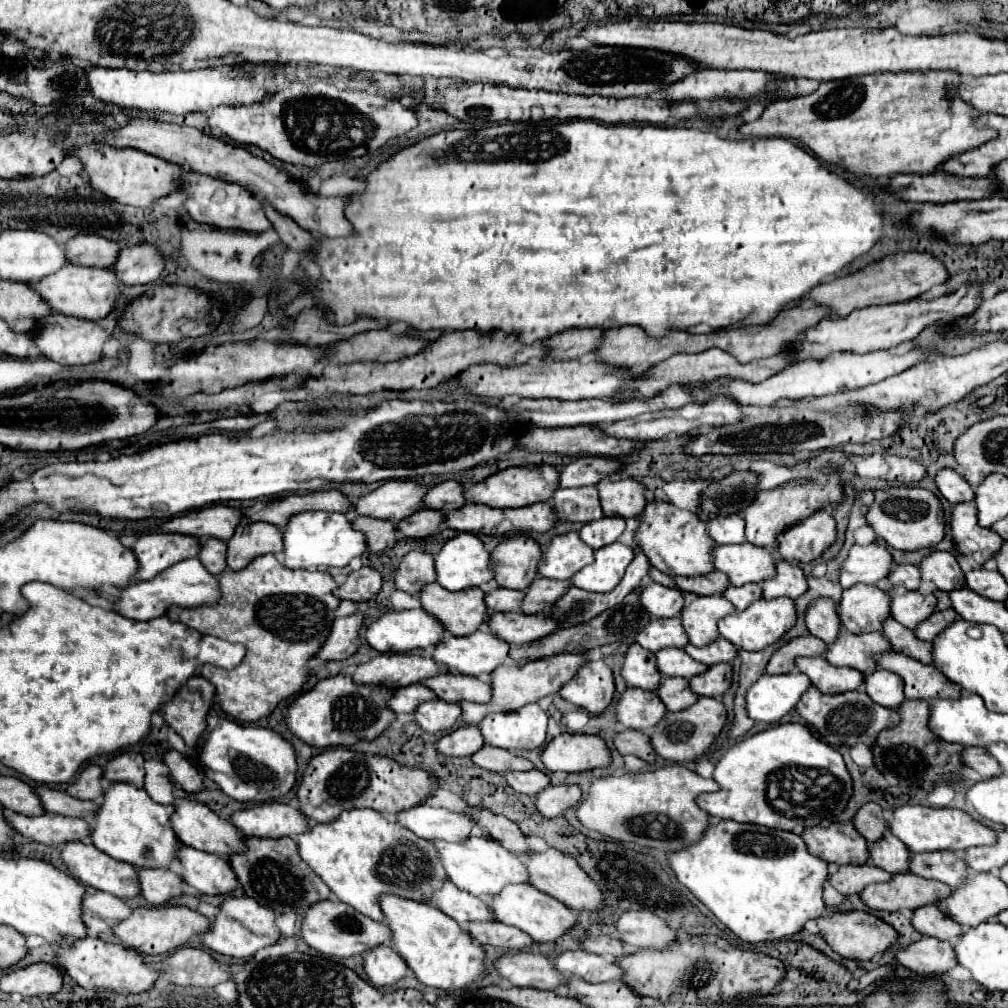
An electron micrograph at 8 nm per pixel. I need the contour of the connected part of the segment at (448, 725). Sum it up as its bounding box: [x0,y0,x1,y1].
[415,699,461,733]

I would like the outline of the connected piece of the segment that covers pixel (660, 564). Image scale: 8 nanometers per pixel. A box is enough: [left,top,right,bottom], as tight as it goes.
[635,501,715,577]

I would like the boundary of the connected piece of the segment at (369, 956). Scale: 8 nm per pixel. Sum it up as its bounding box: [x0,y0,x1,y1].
[363,945,409,987]

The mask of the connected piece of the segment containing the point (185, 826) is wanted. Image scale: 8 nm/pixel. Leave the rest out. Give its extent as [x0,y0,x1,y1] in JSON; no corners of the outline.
[171,799,247,857]

